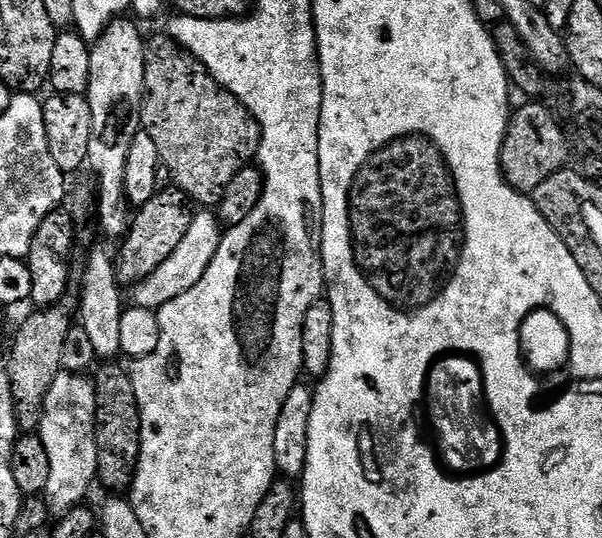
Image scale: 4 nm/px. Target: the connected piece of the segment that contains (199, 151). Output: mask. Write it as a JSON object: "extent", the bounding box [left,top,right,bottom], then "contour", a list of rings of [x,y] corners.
{"extent":[137,32,260,204],"contour":[[[159,32],[154,39],[145,43],[143,56],[142,103],[137,117],[142,117],[141,129],[156,144],[159,163],[168,168],[172,183],[186,193],[187,199],[194,198],[198,204],[218,200],[232,178],[257,155],[260,131],[258,122],[239,98],[228,93],[215,78],[207,72],[205,64],[195,58],[189,50],[183,50],[173,38]]]}

